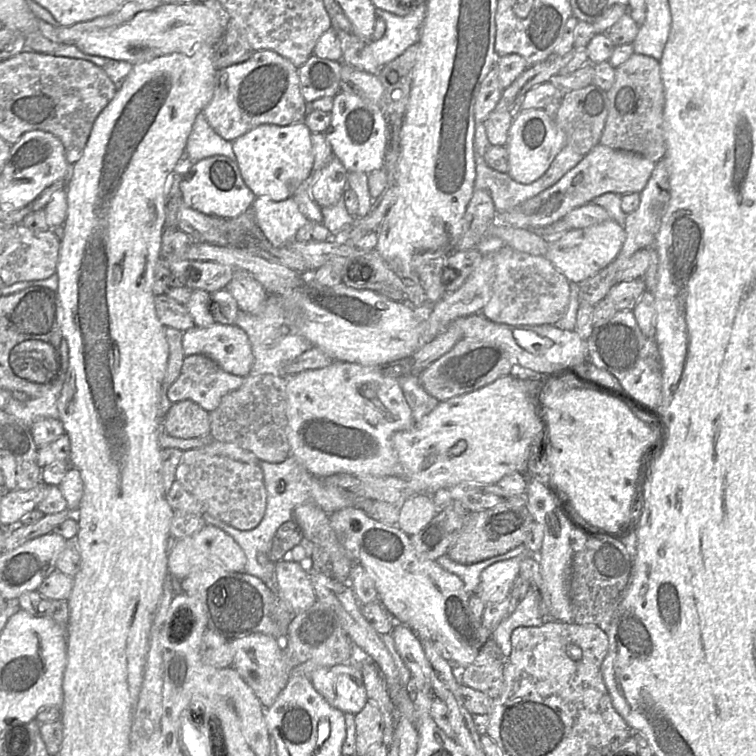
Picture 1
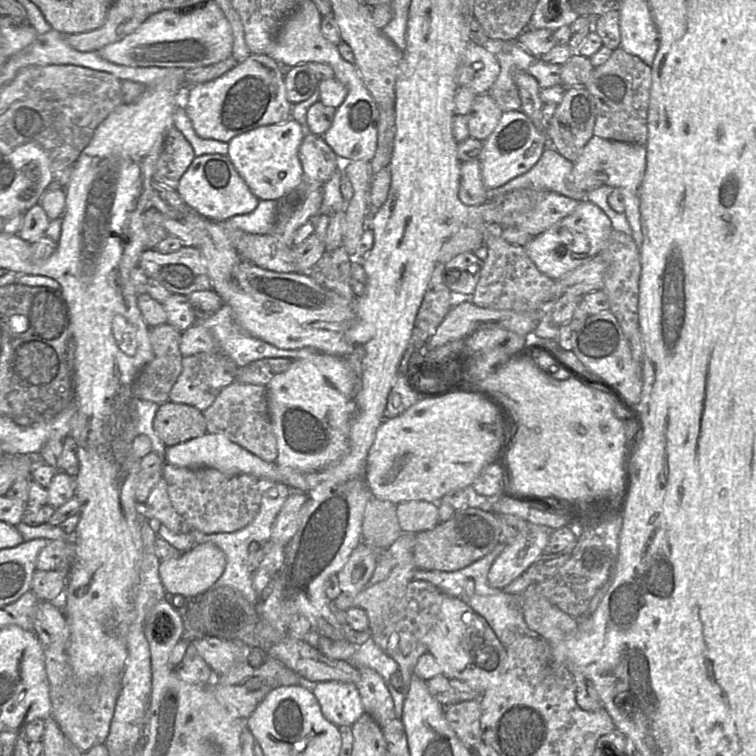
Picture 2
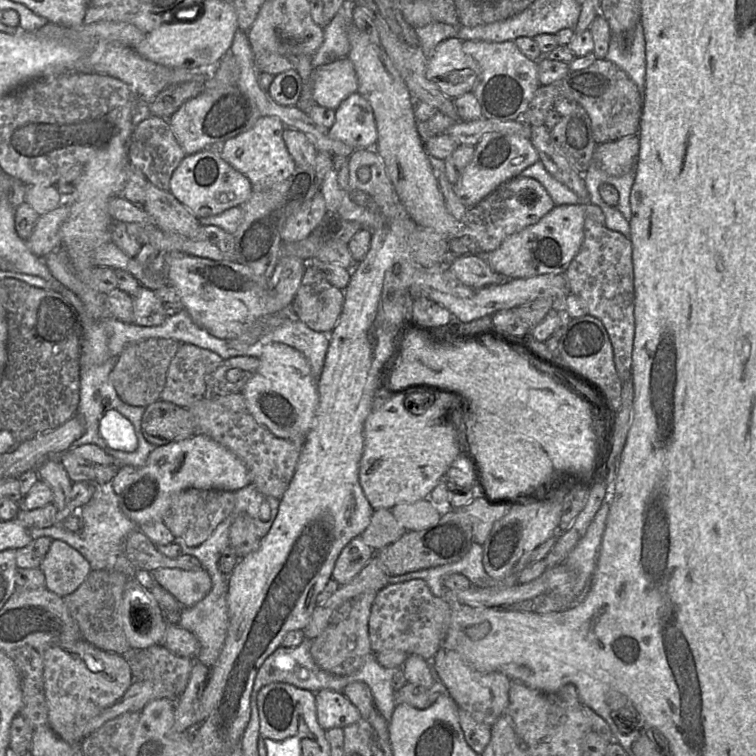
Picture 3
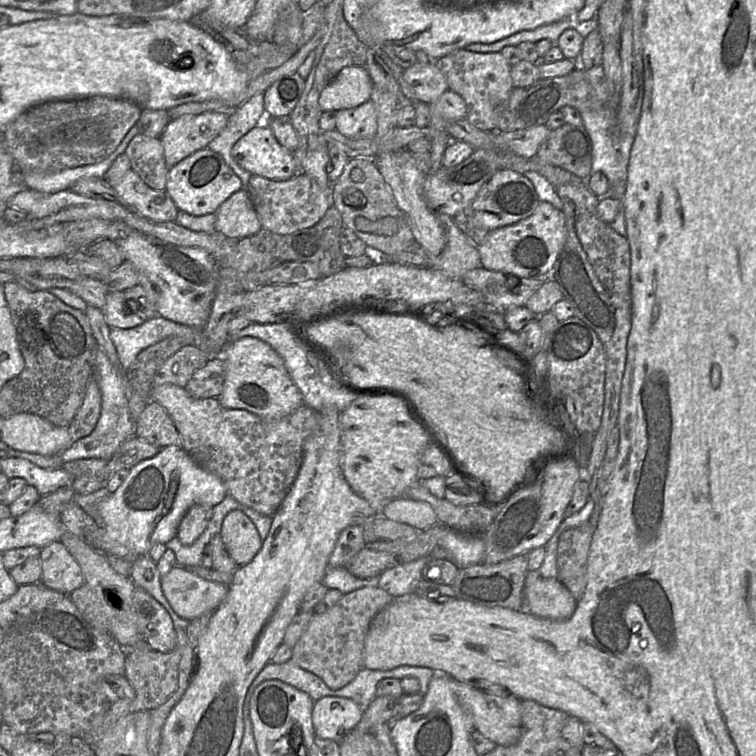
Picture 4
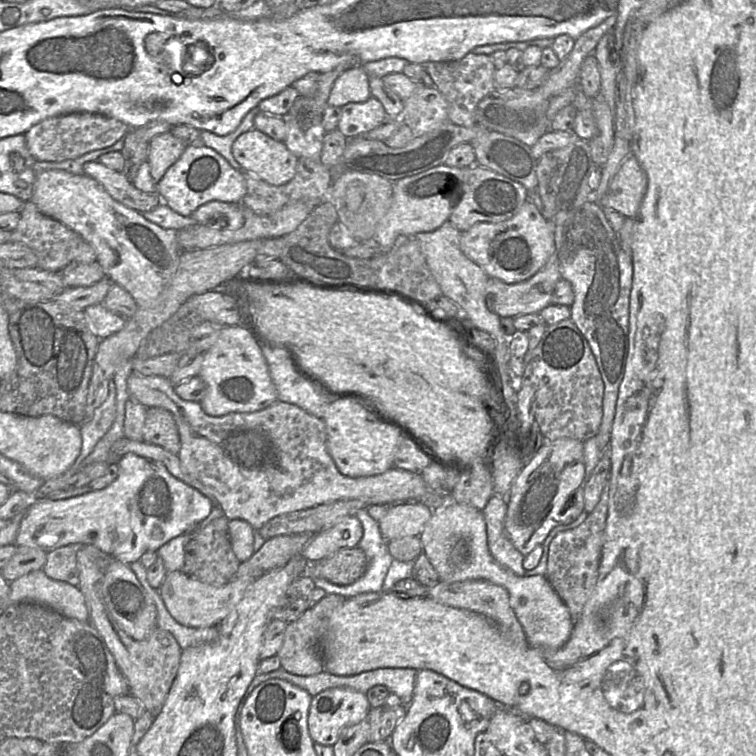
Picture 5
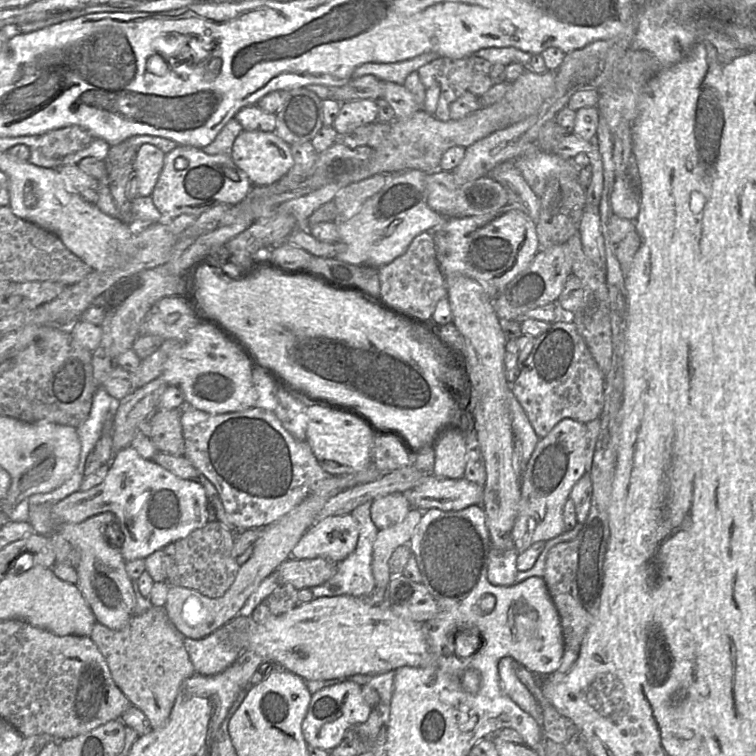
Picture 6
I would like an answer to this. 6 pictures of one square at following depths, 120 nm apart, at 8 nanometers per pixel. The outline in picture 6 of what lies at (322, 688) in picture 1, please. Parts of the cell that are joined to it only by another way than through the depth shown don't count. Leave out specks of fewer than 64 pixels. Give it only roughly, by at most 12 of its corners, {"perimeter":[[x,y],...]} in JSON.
{"perimeter":[[344,681],[311,697],[302,722],[308,745],[328,752],[372,708]]}

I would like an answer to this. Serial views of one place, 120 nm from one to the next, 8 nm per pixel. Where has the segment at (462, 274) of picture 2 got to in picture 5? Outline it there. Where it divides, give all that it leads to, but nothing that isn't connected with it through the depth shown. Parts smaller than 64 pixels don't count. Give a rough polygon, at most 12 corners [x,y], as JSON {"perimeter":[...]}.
{"perimeter":[[555,251],[532,277],[489,277],[486,302],[500,317],[539,313],[561,279]]}

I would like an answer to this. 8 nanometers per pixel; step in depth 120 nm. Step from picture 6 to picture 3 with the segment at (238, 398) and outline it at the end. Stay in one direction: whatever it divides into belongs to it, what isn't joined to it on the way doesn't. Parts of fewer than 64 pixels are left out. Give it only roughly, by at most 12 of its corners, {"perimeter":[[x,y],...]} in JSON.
{"perimeter":[[264,346],[240,391],[274,436],[304,443],[318,378],[296,349]]}

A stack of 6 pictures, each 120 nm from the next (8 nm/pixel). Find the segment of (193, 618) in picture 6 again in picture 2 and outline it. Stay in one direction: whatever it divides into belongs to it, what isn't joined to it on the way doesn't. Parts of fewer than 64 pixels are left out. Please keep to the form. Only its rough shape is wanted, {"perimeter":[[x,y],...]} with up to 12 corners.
{"perimeter":[[211,542],[159,565],[167,594],[196,598],[226,567]]}

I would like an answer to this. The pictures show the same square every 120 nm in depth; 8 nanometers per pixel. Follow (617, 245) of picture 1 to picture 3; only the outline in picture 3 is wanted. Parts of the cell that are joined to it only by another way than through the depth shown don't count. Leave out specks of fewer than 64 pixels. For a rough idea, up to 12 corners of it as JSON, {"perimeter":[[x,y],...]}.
{"perimeter":[[591,202],[556,205],[489,252],[509,279],[564,273],[581,247]]}

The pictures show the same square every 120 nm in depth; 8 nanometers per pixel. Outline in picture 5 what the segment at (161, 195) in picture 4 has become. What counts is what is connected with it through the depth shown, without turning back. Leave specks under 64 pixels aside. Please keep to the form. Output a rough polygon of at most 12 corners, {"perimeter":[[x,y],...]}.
{"perimeter":[[99,162],[83,174],[115,201],[145,213],[162,204],[157,193],[138,190],[122,172]]}

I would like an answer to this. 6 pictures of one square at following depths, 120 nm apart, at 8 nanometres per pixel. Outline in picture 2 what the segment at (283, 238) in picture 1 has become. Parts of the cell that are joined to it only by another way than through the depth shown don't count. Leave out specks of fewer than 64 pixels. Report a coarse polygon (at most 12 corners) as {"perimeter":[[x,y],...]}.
{"perimeter":[[259,200],[251,212],[217,222],[266,235],[274,224],[276,200]]}

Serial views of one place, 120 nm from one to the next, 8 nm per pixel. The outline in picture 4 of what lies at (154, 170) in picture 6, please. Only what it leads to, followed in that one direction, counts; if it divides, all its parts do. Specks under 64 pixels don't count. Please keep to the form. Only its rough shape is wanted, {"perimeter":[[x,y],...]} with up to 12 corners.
{"perimeter":[[230,111],[170,120],[159,136],[171,168],[207,148]]}

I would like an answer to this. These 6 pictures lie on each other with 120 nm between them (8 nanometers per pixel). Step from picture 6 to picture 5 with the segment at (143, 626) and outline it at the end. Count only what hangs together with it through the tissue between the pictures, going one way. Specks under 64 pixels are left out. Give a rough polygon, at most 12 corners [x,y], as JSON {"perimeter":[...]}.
{"perimeter":[[77,548],[90,623],[103,637],[129,693],[162,708],[183,649],[158,627],[127,635],[105,606],[99,573]]}

